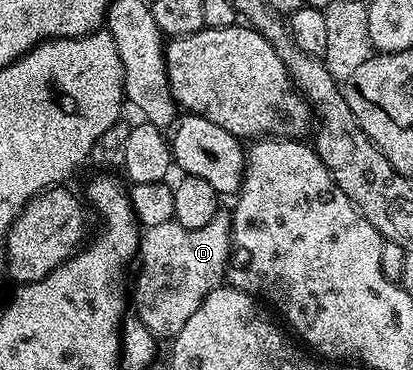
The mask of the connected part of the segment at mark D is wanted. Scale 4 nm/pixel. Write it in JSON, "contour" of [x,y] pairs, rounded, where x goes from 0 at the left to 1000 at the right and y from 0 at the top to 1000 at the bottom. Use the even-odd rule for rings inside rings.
{"contour":[[[525,568],[521,586],[508,597],[499,597],[499,608],[489,608],[489,619],[450,619],[438,603],[424,597],[402,608],[373,608],[356,616],[341,632],[339,665],[334,670],[334,714],[339,724],[329,732],[329,835],[324,851],[339,862],[341,878],[351,881],[378,911],[407,905],[404,911],[424,911],[441,889],[441,878],[450,878],[450,868],[460,868],[460,857],[470,857],[470,846],[479,835],[479,824],[489,824],[489,814],[499,814],[499,803],[508,803],[508,792],[521,776],[535,773],[545,762],[547,735],[552,730],[552,692],[562,684],[562,586],[550,568]]]}

